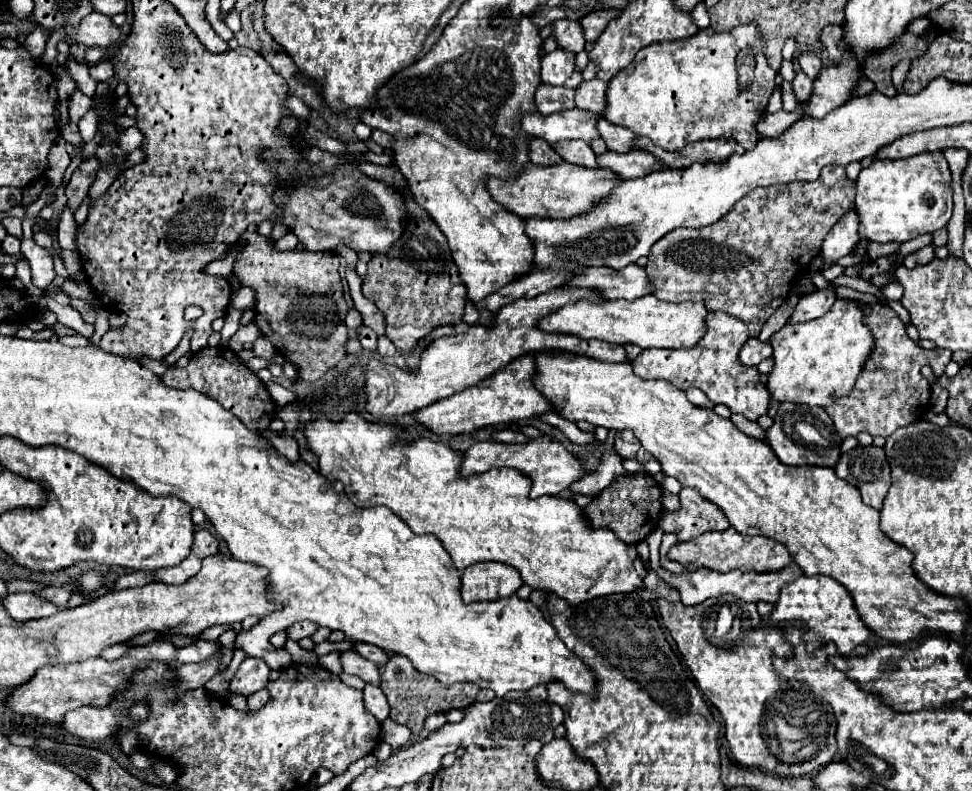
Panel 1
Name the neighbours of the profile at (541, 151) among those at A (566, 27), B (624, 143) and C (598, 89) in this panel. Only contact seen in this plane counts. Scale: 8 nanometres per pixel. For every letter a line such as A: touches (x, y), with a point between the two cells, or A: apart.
A: apart
B: apart
C: apart

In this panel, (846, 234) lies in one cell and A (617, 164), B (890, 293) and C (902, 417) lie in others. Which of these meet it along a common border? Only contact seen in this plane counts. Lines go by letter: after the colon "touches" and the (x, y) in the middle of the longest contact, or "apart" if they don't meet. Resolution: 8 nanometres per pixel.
A: apart
B: apart
C: apart

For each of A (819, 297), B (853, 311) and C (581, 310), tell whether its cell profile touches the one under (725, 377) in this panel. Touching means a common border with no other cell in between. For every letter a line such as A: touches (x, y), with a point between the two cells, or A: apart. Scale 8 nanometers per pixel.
A: apart
B: touches (768, 390)
C: touches (684, 348)

